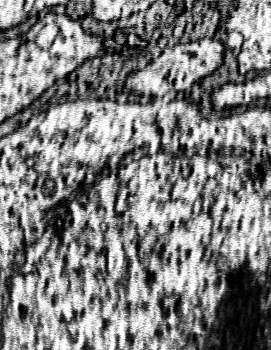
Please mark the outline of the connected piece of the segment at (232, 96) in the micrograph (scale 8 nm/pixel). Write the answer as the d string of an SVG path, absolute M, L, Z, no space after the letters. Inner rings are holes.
M236 83L220 85L210 95L214 111L222 111L222 109L228 109L228 107L242 105L242 99L244 99L244 85L236 85Z

